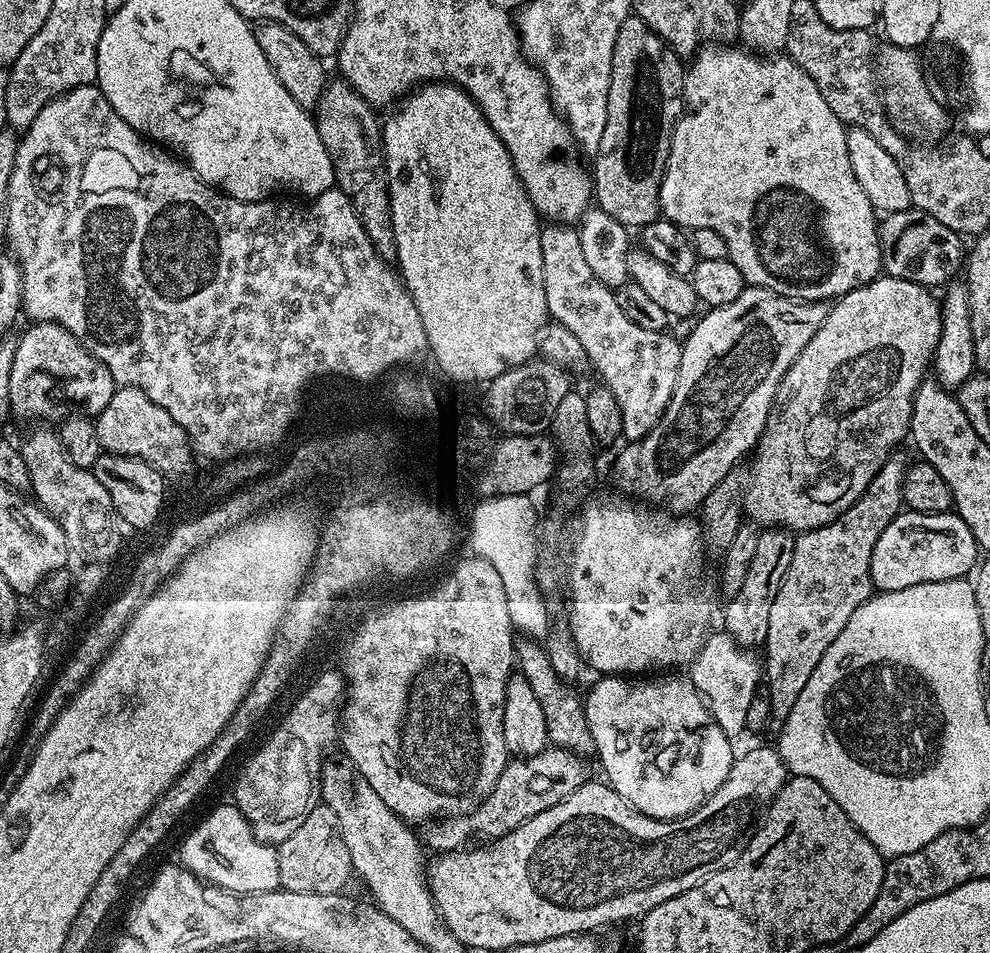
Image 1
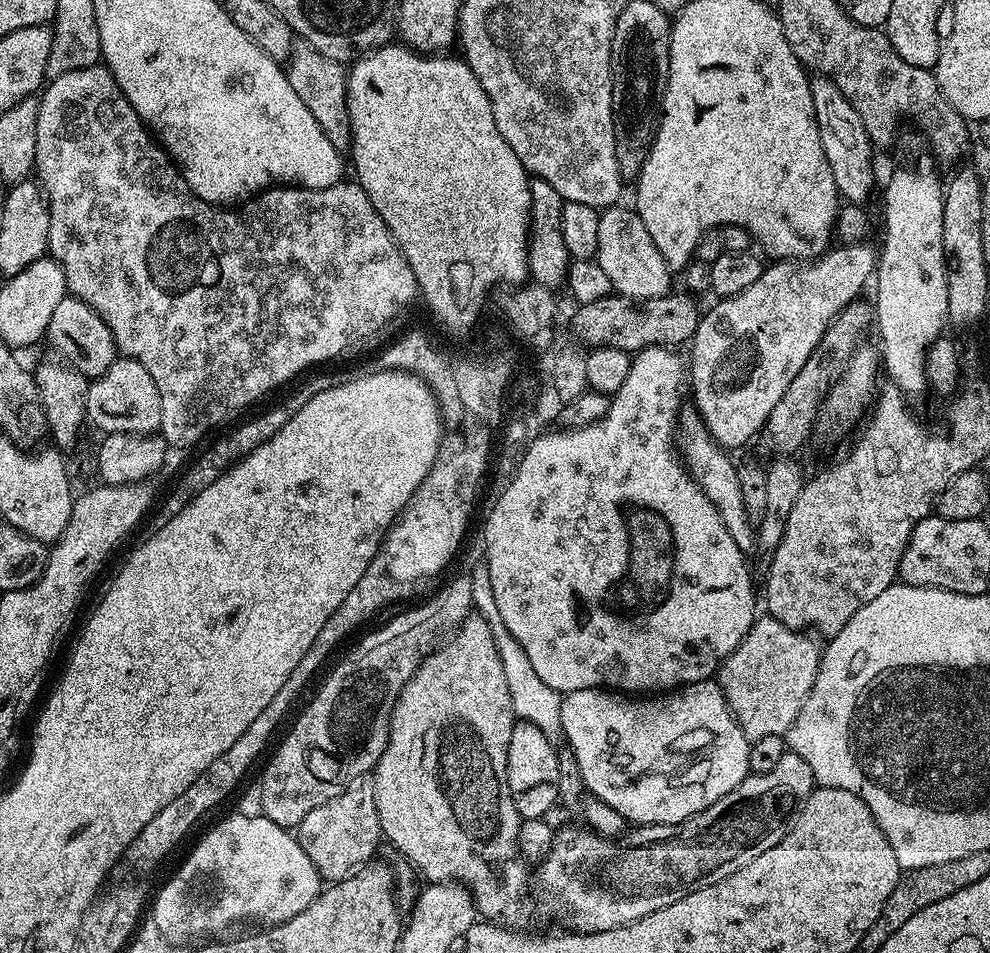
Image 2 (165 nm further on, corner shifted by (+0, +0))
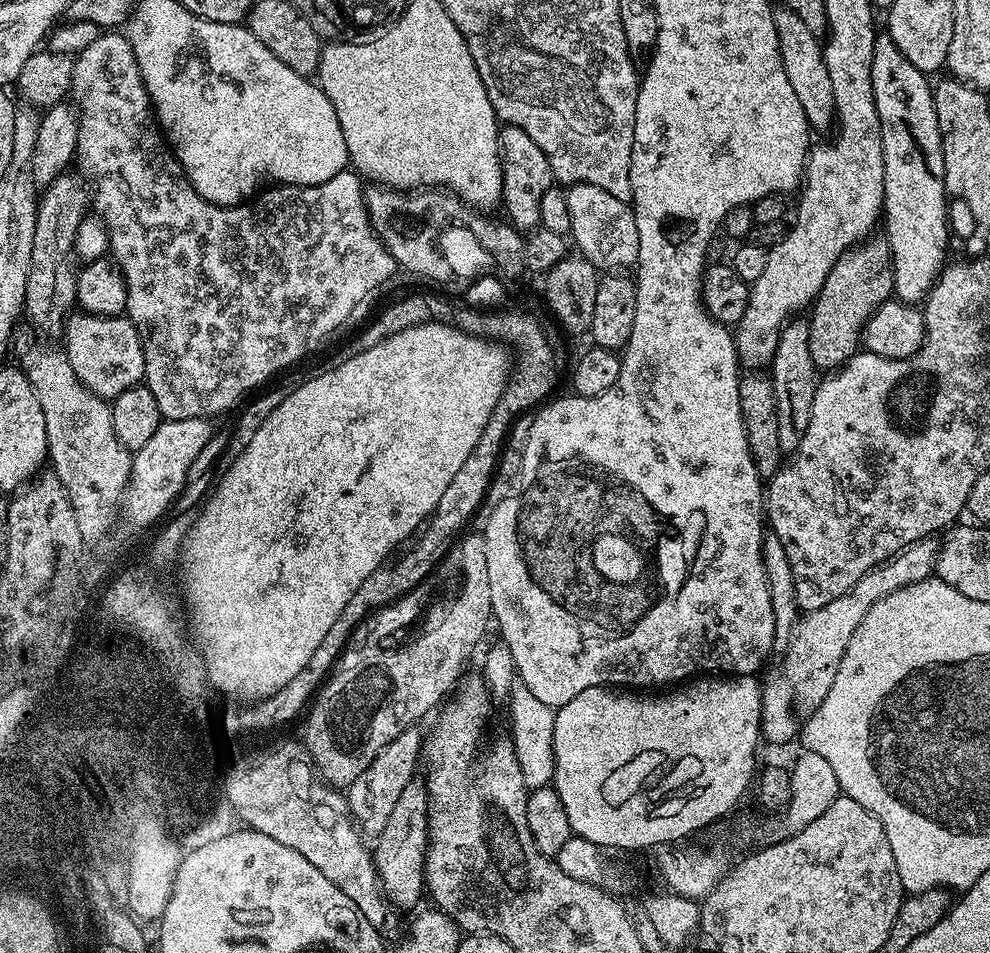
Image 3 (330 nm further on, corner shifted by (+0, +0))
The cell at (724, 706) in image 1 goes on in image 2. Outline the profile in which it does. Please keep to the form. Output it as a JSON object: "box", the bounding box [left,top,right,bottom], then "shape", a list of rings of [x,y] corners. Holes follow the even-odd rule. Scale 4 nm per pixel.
{"box":[718,614,821,741],"shape":[[[760,614],[757,615],[746,638],[742,638],[739,646],[720,665],[718,683],[724,692],[724,700],[749,741],[760,740],[766,735],[784,736],[792,729],[792,724],[798,718],[798,714],[814,686],[814,678],[818,678],[820,669],[821,645],[816,645],[808,636],[811,635],[807,631],[787,628],[774,617]]]}

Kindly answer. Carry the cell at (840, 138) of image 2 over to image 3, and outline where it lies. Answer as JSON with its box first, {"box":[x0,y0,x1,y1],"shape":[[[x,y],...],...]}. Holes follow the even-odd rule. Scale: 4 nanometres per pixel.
{"box":[772,6,836,132],"shape":[[[776,6],[773,7],[772,13],[774,14],[774,26],[778,30],[778,50],[782,54],[782,66],[786,70],[786,78],[790,78],[790,87],[798,97],[802,110],[806,110],[809,129],[816,131],[817,128],[820,132],[826,131],[827,128],[831,129],[836,118],[836,107],[834,106],[834,90],[830,83],[830,70],[826,70],[824,61],[821,37],[817,33],[811,32],[806,27],[806,22],[802,22],[802,18],[798,18],[798,14],[794,14],[794,10]]]}

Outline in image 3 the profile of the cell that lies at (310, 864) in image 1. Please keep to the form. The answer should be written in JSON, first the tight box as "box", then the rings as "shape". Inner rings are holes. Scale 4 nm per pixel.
{"box":[346,726,424,838],"shape":[[[414,726],[407,728],[398,738],[394,738],[380,752],[378,758],[374,758],[374,762],[370,762],[370,766],[366,766],[366,770],[362,770],[362,774],[358,774],[358,778],[354,778],[354,782],[346,789],[348,810],[365,837],[375,838],[382,826],[386,826],[402,790],[417,775],[416,764],[418,768],[424,737],[423,733],[417,730]]]}

